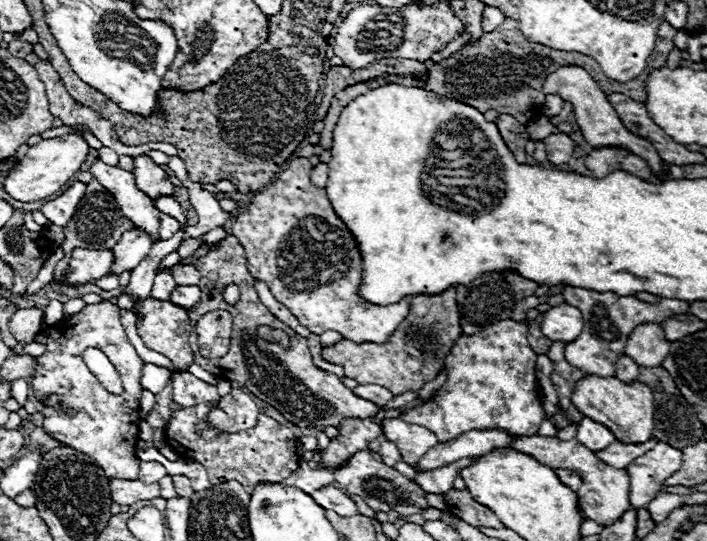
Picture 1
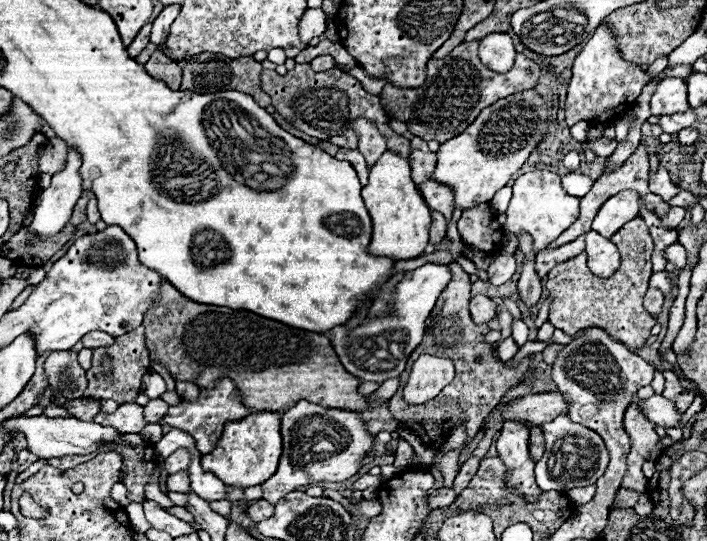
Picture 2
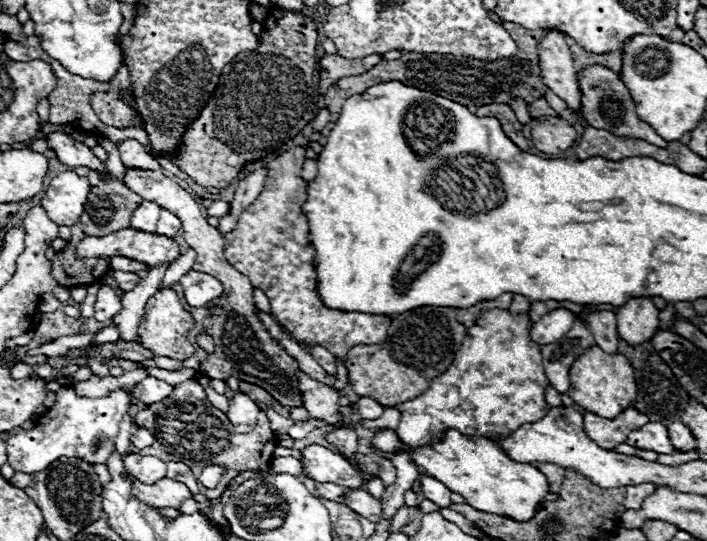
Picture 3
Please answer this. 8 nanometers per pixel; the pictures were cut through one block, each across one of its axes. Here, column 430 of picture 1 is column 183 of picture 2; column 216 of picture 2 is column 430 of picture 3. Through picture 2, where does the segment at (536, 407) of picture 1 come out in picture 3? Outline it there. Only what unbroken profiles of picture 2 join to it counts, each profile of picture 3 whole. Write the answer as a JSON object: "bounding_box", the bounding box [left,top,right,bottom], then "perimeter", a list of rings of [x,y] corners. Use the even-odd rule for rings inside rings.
{"bounding_box":[396,310,550,446],"perimeter":[[[490,310],[476,320],[474,326],[468,328],[468,336],[462,342],[462,348],[454,354],[450,368],[432,378],[430,388],[420,396],[404,402],[398,406],[400,410],[400,424],[396,428],[398,438],[408,446],[422,446],[434,442],[442,436],[446,428],[454,428],[468,436],[506,436],[522,424],[538,422],[548,414],[550,406],[544,400],[544,390],[548,380],[542,368],[540,346],[530,340],[528,336],[530,320],[528,316],[512,316],[508,310]]]}

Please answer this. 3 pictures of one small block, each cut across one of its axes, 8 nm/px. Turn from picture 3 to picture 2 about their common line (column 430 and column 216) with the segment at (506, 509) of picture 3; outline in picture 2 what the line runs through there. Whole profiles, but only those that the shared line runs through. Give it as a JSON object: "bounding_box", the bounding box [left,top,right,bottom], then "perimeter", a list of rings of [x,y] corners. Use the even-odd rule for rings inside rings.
{"bounding_box":[200,412,282,488],"perimeter":[[[262,412],[262,414],[250,414],[238,422],[226,424],[216,448],[210,454],[202,456],[200,464],[206,472],[212,472],[226,486],[250,488],[250,486],[264,484],[276,472],[280,452],[282,452],[280,414]]]}

